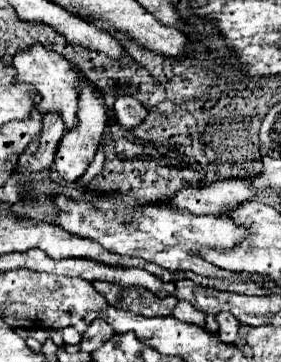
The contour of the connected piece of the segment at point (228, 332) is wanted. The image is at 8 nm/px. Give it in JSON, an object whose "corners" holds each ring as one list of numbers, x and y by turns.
{"corners":[[216,315,216,321,218,321,218,335,224,343,236,343,238,339,238,331,240,331,240,325,238,321,232,317,232,315]]}

